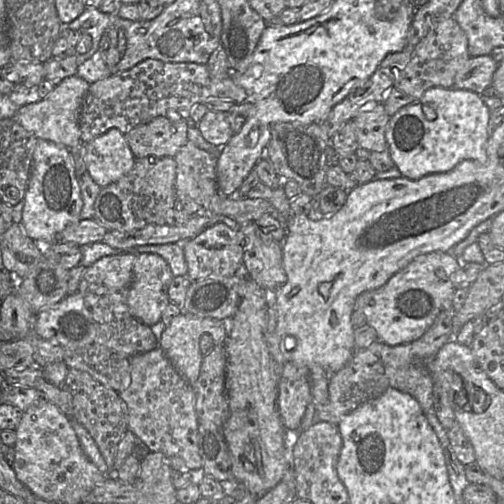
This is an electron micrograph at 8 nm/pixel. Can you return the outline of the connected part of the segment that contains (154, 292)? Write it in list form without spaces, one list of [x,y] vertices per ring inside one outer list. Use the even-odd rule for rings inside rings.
[[[154,253],[135,254],[127,304],[131,314],[147,326],[161,320],[168,305],[167,289],[173,278],[167,262]]]

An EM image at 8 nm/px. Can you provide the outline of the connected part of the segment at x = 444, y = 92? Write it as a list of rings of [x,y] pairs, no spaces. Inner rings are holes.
[[[454,87],[430,88],[419,100],[389,118],[385,138],[391,158],[402,176],[411,180],[448,172],[467,159],[485,164],[490,116],[490,109],[475,92]]]

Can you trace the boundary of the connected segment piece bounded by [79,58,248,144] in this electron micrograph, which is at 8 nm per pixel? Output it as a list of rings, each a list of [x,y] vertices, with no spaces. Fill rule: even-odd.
[[[145,59],[127,71],[90,84],[79,112],[81,142],[87,144],[111,128],[126,134],[134,127],[148,123],[157,116],[166,116],[167,113],[177,113],[183,119],[191,119],[193,106],[204,104],[208,98],[242,103],[248,100],[248,95],[245,89],[235,83],[232,73],[217,79],[210,75],[206,64]]]

